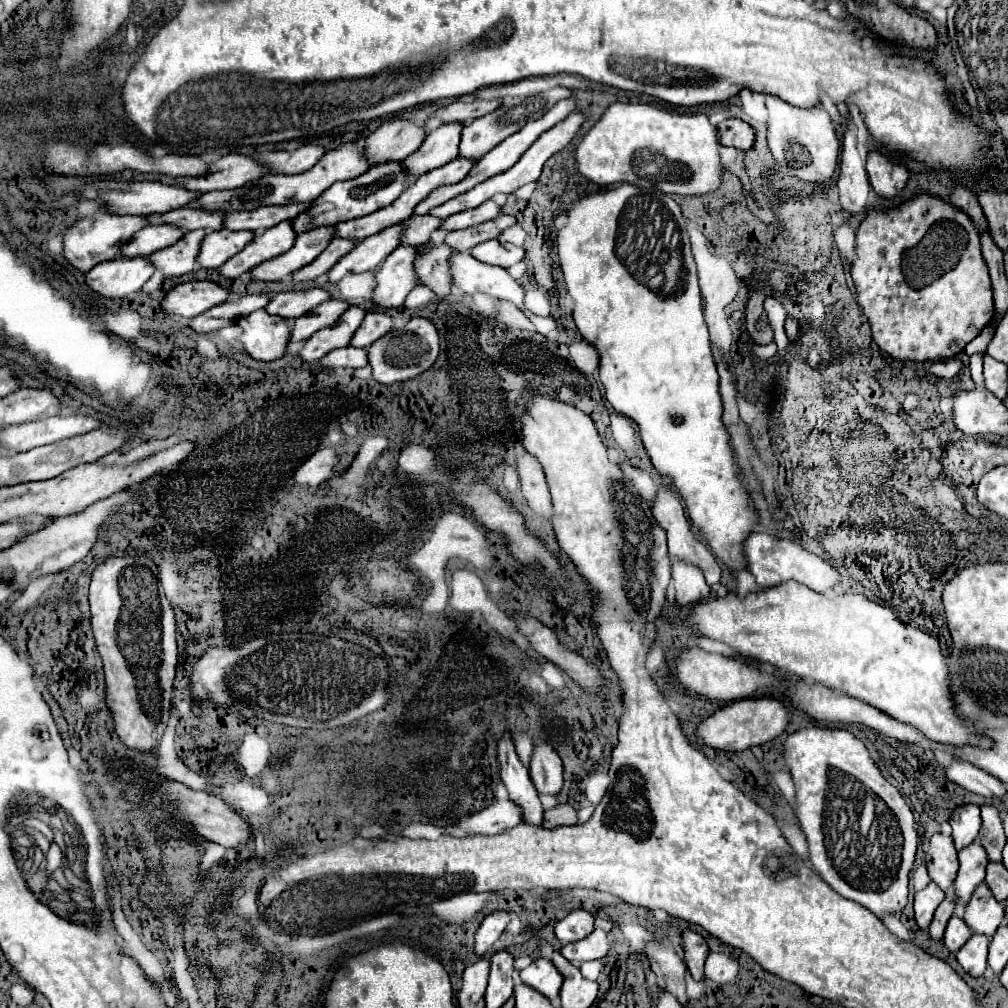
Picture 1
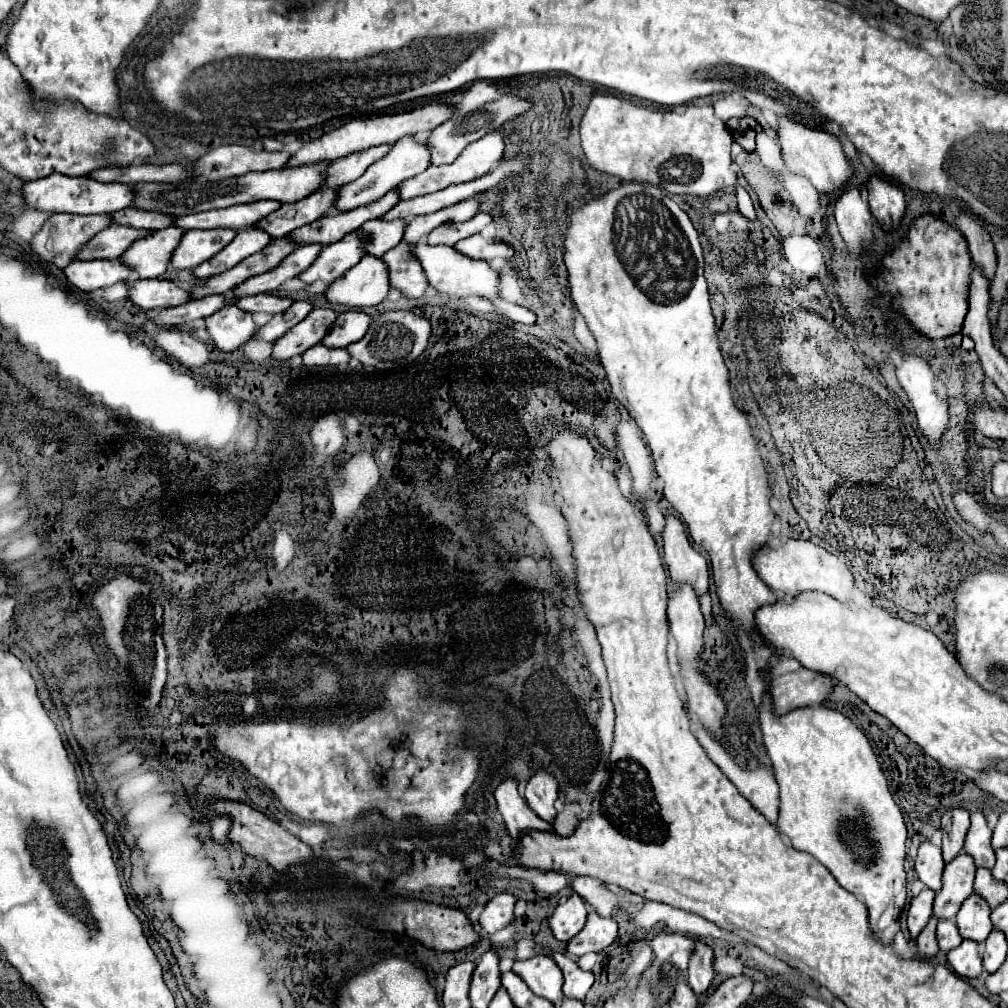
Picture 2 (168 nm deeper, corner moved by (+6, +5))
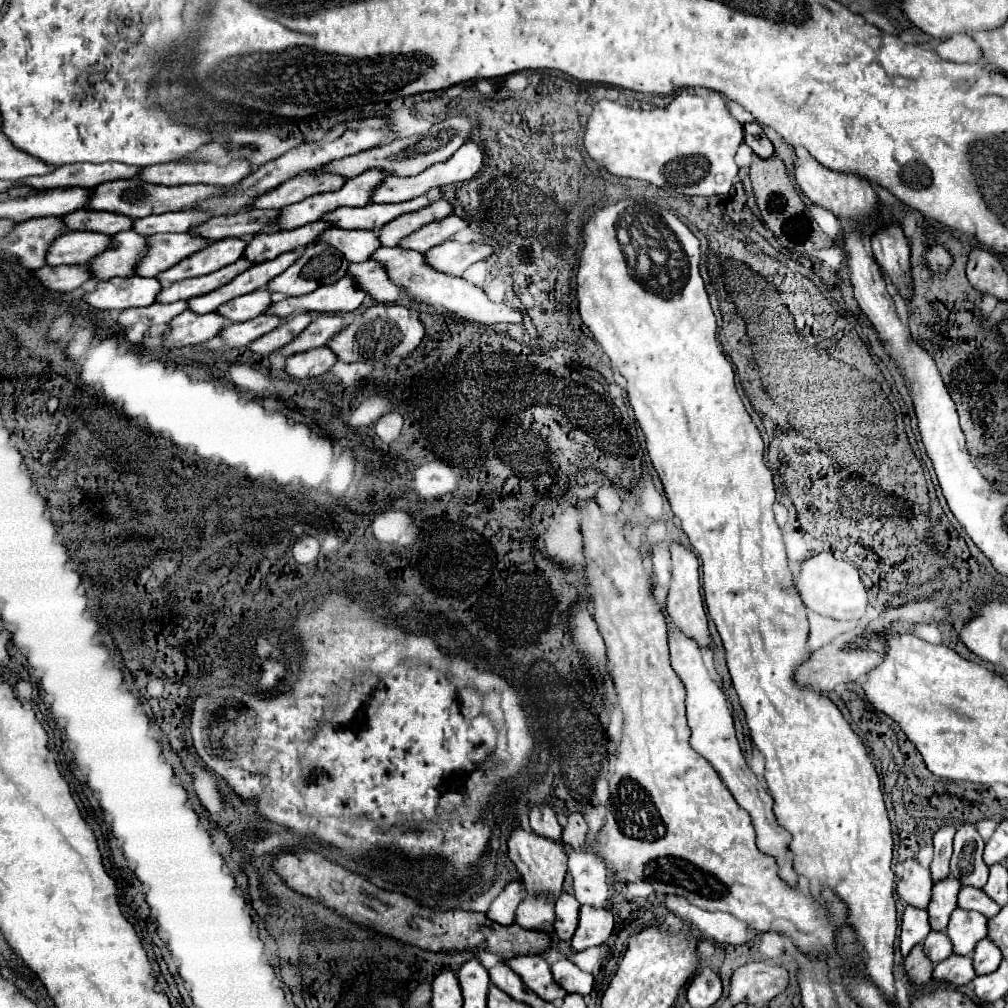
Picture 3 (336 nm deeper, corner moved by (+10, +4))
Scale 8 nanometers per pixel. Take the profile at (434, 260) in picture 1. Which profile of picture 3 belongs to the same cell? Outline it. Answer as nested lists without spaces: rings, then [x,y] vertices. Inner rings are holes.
[[[366,260],[366,262],[350,262],[350,270],[348,276],[354,278],[354,282],[374,300],[386,304],[386,302],[394,302],[402,290],[390,282],[386,270],[382,264]]]

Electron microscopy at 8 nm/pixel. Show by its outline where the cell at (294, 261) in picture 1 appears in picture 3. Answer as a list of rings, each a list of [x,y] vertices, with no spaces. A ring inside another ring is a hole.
[[[240,258],[238,262],[234,262],[230,266],[224,266],[222,270],[216,270],[212,274],[190,278],[190,280],[186,278],[182,282],[174,282],[170,286],[164,286],[158,292],[156,302],[168,304],[168,302],[178,302],[178,300],[188,300],[188,298],[196,298],[196,296],[208,294],[208,292],[212,292],[212,290],[228,284],[232,278],[236,278],[238,274],[242,274],[250,266],[252,266],[252,262],[246,262],[244,258]]]

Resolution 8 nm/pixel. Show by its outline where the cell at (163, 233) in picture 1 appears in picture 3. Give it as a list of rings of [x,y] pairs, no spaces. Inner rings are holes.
[[[66,232],[60,234],[46,252],[48,266],[60,264],[78,264],[84,266],[88,260],[98,256],[110,246],[110,236],[94,232]]]

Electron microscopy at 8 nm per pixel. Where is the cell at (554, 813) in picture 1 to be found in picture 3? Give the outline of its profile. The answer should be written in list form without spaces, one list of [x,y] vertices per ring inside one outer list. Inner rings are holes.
[[[578,812],[570,814],[568,824],[566,824],[564,832],[562,832],[562,840],[566,844],[570,844],[576,852],[580,852],[586,846],[586,834],[588,834],[588,826],[586,826],[582,814],[578,814]]]

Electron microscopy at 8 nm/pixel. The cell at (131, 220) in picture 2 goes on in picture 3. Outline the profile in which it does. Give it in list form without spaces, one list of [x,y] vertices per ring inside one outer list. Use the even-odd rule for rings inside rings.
[[[76,210],[74,214],[62,216],[62,220],[66,222],[68,230],[88,230],[108,236],[132,228],[132,220],[128,216],[112,212],[96,212],[96,210]]]

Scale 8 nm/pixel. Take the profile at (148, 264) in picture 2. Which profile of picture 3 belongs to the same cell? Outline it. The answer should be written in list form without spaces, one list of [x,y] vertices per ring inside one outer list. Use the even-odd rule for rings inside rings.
[[[134,230],[114,234],[110,246],[88,262],[90,274],[96,280],[108,280],[114,276],[134,276],[134,266],[146,250],[146,236],[136,234]]]

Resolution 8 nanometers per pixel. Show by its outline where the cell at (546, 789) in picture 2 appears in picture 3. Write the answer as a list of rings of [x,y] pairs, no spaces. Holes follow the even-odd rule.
[[[534,806],[530,812],[530,828],[534,834],[562,842],[562,828],[556,822],[556,814],[548,806]]]

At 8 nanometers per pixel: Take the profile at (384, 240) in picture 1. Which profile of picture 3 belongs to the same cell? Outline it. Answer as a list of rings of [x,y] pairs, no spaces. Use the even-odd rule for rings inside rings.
[[[310,244],[302,256],[282,274],[266,284],[268,290],[286,296],[304,296],[316,286],[334,284],[346,276],[348,260],[328,244]]]

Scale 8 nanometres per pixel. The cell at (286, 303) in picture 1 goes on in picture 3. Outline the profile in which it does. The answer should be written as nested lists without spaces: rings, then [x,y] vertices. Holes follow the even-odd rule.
[[[256,290],[222,304],[220,310],[216,312],[228,318],[230,322],[246,322],[246,320],[252,320],[254,316],[260,316],[270,306],[270,302],[272,300],[266,290]]]

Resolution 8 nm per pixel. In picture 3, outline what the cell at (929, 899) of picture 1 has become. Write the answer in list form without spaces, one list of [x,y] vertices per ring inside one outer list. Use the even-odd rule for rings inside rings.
[[[908,906],[902,914],[902,924],[900,924],[900,952],[902,952],[902,956],[908,956],[908,952],[916,944],[924,942],[928,932],[930,932],[930,924],[928,924],[926,910]]]

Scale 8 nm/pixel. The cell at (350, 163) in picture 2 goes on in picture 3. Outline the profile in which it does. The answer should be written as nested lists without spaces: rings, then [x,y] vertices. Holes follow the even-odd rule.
[[[304,172],[296,178],[286,180],[284,184],[276,186],[274,190],[254,198],[252,206],[254,208],[274,208],[280,210],[288,204],[296,204],[302,202],[308,196],[314,194],[322,194],[322,192],[334,192],[338,188],[342,188],[342,184],[346,182],[346,178],[338,176],[338,174],[320,174],[314,176],[310,172]]]

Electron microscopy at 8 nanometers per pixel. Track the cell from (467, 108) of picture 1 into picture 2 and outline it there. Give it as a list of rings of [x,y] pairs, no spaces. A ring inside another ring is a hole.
[[[430,103],[430,105],[418,107],[414,111],[400,113],[400,115],[384,115],[384,117],[374,117],[374,119],[354,119],[354,121],[348,121],[346,125],[342,125],[340,129],[330,131],[330,133],[322,135],[320,139],[308,143],[306,147],[302,147],[298,153],[292,155],[288,165],[290,167],[294,167],[294,165],[308,165],[308,163],[322,161],[322,159],[336,161],[336,159],[340,159],[344,155],[350,155],[350,153],[358,151],[358,149],[368,149],[368,147],[382,145],[382,143],[394,145],[404,135],[424,135],[424,133],[430,133],[434,127],[442,125],[444,121],[448,121],[454,113],[456,113],[456,107],[452,107],[448,103]]]

